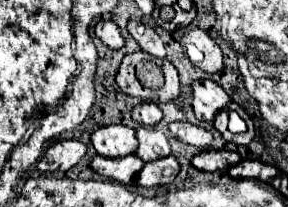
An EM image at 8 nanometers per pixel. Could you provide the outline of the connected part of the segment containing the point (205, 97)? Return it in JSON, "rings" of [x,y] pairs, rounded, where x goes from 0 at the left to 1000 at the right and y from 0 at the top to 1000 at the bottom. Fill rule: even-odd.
{"rings":[[[698,382],[698,391],[670,391],[663,401],[663,430],[670,430],[670,536],[677,536],[677,565],[691,585],[740,585],[747,556],[802,488],[795,459],[774,440],[767,411],[753,411],[747,391],[719,391],[719,382]]]}

